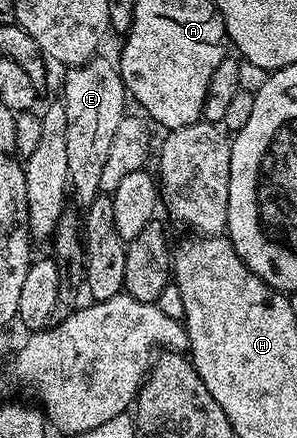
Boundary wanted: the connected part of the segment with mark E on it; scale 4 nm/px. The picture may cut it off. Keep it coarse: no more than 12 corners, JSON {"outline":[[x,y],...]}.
{"outline":[[94,57],[68,68],[68,184],[84,209],[127,114],[121,72]]}

